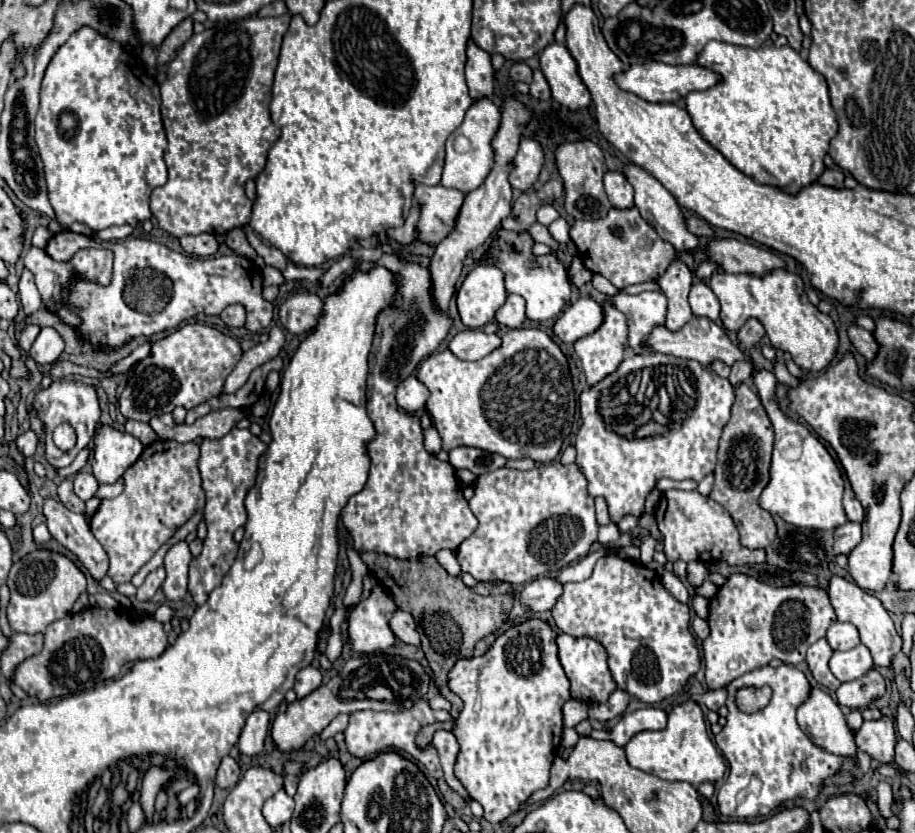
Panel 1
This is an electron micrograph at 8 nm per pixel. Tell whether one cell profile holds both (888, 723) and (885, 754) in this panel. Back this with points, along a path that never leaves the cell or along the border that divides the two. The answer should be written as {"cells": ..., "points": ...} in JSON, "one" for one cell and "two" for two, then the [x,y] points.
{"cells":"one","points":[[886,739]]}

